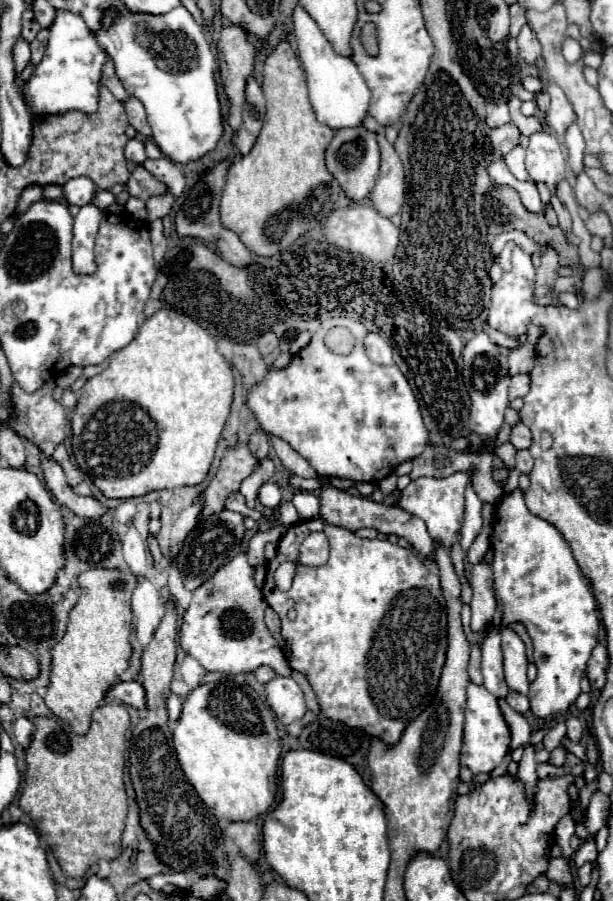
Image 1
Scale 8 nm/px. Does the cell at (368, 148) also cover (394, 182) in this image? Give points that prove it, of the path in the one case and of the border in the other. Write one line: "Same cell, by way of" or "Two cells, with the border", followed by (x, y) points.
Two cells, with the border (363, 126), (375, 134), (381, 151), (379, 175), (370, 193), (368, 202)

